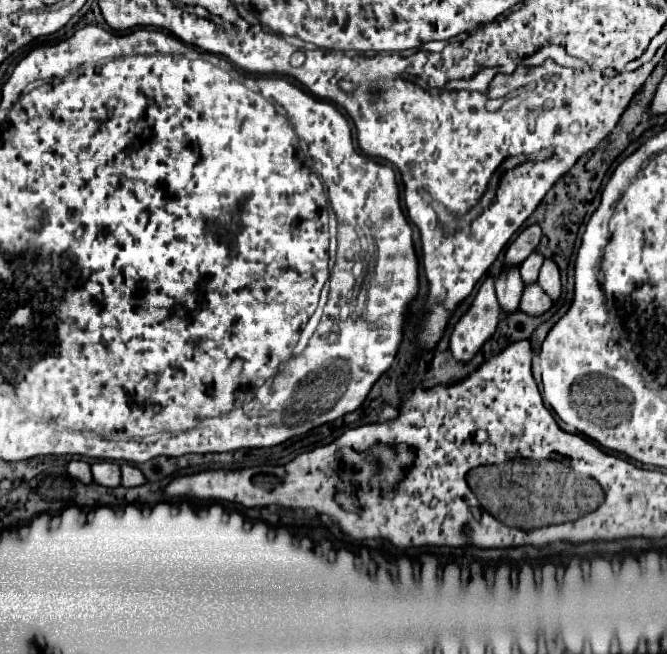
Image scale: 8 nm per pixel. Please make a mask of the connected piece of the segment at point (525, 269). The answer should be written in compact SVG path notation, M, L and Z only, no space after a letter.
M532 253L532 255L520 265L520 277L522 277L522 281L524 281L524 287L526 287L526 283L538 279L542 261L544 261L544 259L542 259L540 253Z

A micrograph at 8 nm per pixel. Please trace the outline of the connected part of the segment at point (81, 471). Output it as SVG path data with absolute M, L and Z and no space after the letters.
M70 461L68 463L68 473L74 477L74 479L78 479L78 481L82 481L82 483L92 483L94 479L92 479L92 471L90 471L90 465L88 463L84 463L84 461Z

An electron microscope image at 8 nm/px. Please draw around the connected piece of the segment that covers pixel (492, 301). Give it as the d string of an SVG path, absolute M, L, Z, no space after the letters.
M488 277L478 289L468 313L456 323L452 331L450 349L454 359L458 363L468 363L484 347L484 343L492 339L498 323L500 307L494 291L494 279Z

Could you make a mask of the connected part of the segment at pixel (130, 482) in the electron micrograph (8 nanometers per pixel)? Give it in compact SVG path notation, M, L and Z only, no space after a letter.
M124 463L122 465L122 485L124 487L138 487L138 485L144 485L146 483L146 477L142 475L142 471L130 463Z

